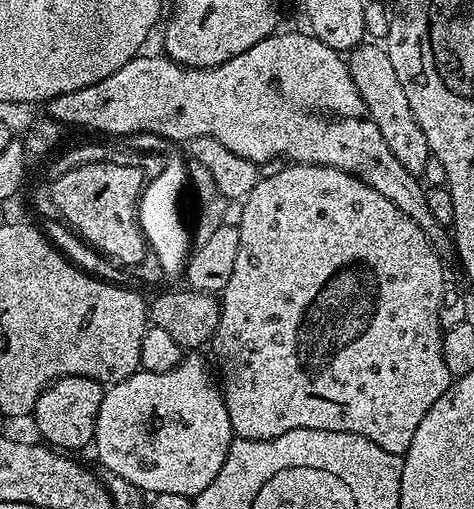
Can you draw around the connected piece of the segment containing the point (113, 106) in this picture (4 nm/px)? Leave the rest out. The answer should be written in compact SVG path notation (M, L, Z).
M277 31L271 37L254 43L254 47L242 51L242 55L234 55L234 59L209 69L191 69L188 65L172 61L167 55L137 55L118 67L114 75L106 75L106 79L98 83L51 97L46 103L46 113L65 127L77 125L80 129L93 129L96 133L153 133L156 137L181 143L196 137L213 137L222 143L222 147L230 147L234 155L242 155L242 159L247 161L263 163L275 157L288 157L284 159L292 163L329 165L341 169L374 187L378 195L386 195L398 211L410 215L410 219L422 227L437 253L447 254L447 249L449 252L454 245L449 230L440 225L434 215L430 215L425 186L420 186L421 178L406 171L406 167L394 159L390 147L386 147L382 131L378 131L368 116L366 103L362 95L358 95L358 87L354 87L347 60L337 50L312 36L311 32L303 32Z

